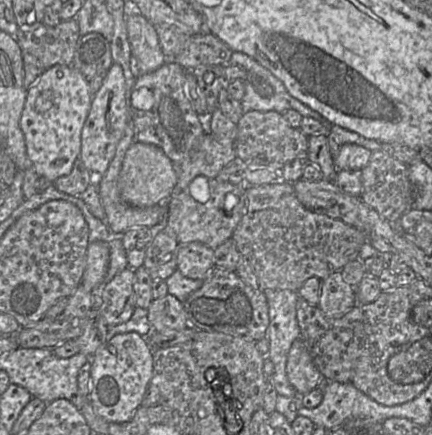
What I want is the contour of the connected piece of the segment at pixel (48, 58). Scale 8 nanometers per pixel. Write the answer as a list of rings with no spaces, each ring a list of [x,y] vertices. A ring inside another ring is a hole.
[[[76,19],[61,21],[53,27],[45,23],[23,26],[16,35],[22,52],[34,55],[45,70],[55,65],[72,66],[80,38]]]

